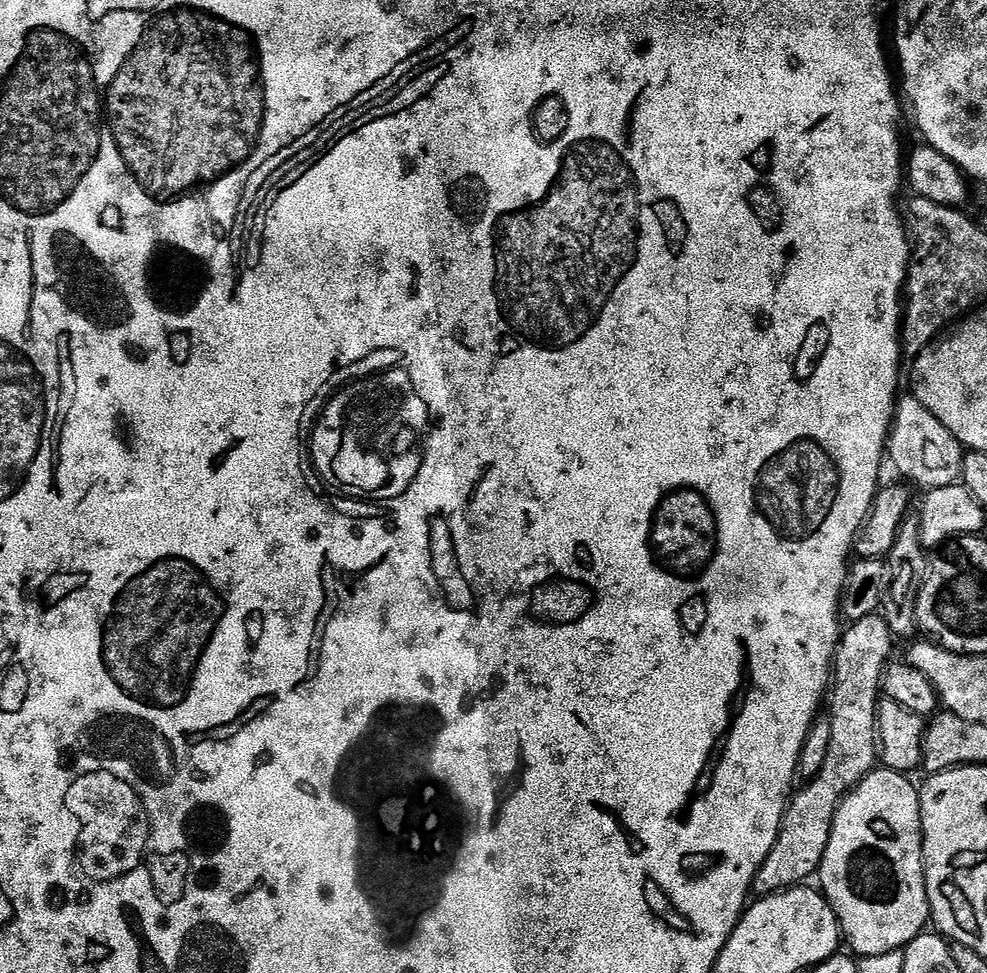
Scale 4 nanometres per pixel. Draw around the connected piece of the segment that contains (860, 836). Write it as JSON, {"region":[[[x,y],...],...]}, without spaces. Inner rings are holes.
{"region":[[[883,766],[877,767],[869,776],[862,778],[862,782],[857,788],[845,796],[840,808],[834,818],[834,826],[830,830],[830,842],[826,846],[826,854],[823,862],[820,863],[818,873],[819,891],[823,892],[828,899],[828,904],[834,910],[834,914],[840,923],[840,931],[853,953],[857,957],[877,956],[878,954],[890,954],[898,952],[908,947],[910,941],[918,938],[930,924],[930,913],[928,911],[928,891],[926,890],[926,878],[924,877],[924,827],[920,821],[920,794],[917,785],[912,785],[907,775],[902,772],[895,772]]]}

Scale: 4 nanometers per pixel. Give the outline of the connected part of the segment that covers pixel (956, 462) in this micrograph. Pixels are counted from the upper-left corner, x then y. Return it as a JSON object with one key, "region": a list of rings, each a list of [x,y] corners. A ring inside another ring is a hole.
{"region":[[[907,394],[897,401],[893,413],[892,431],[889,432],[888,458],[895,468],[912,483],[923,489],[941,488],[960,480],[965,449],[934,414],[922,406],[915,395]]]}

